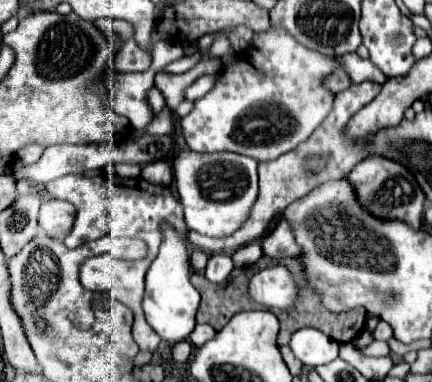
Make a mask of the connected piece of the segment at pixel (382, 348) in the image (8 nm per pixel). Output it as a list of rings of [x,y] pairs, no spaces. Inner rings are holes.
[[[372,342],[370,346],[366,346],[364,348],[364,354],[366,356],[388,356],[390,354],[390,346],[388,346],[388,342]]]

